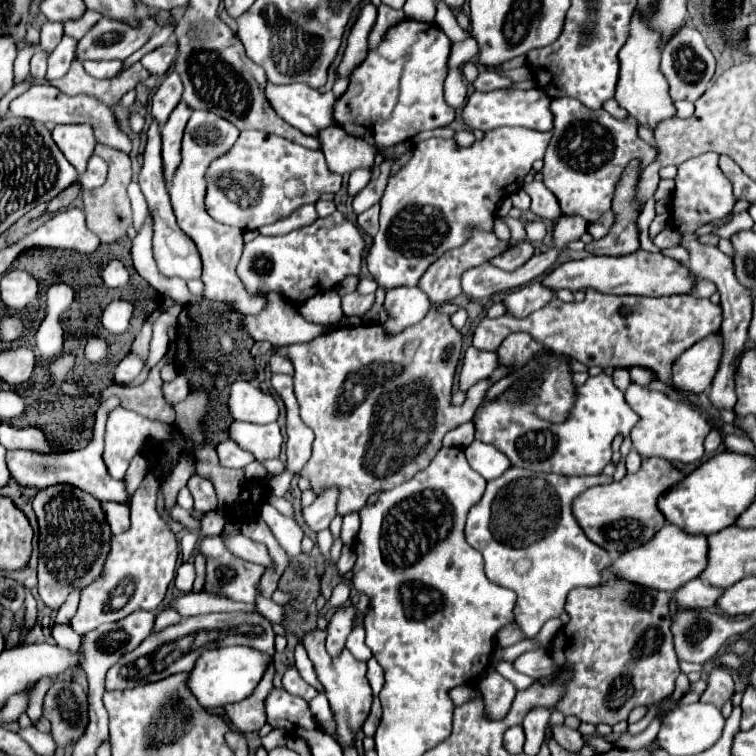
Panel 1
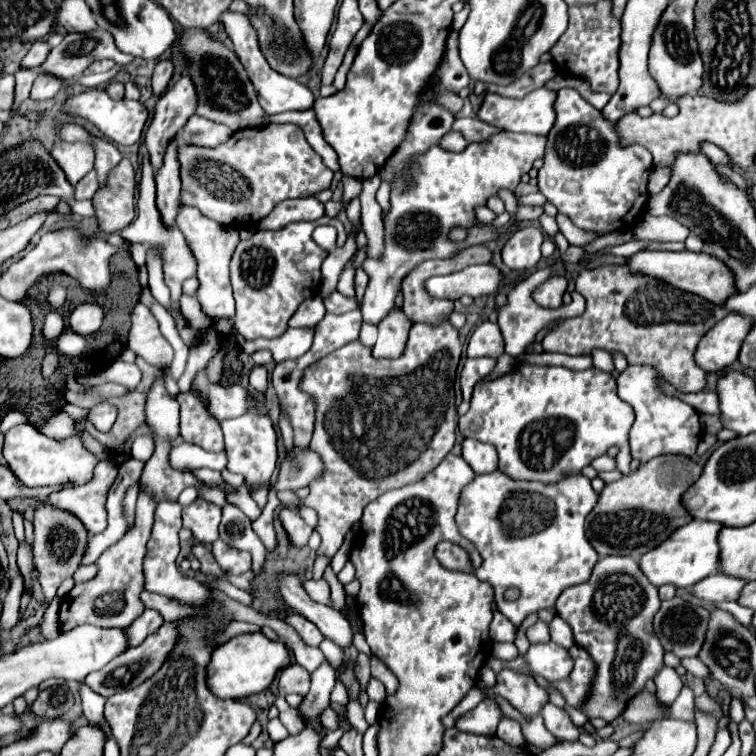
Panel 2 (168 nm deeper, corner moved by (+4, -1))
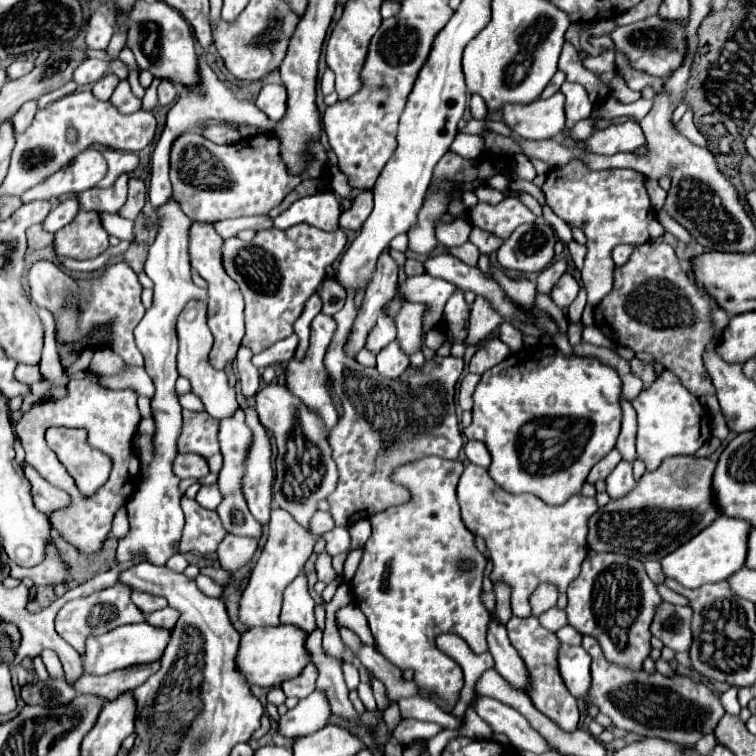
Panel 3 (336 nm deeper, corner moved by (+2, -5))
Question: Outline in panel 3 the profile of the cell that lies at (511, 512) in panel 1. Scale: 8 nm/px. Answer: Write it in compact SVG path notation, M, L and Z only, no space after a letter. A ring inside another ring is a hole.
M468 465L460 477L458 483L458 503L462 509L462 521L464 525L478 537L484 539L486 549L492 557L492 573L490 573L490 581L492 583L506 583L510 587L510 601L512 601L512 613L516 617L530 617L530 605L528 605L528 597L534 593L534 589L542 583L550 583L556 585L558 593L566 593L566 587L570 581L574 581L574 577L578 577L582 561L588 557L590 549L588 549L588 519L598 511L598 503L594 497L584 497L584 495L574 495L570 497L566 503L562 505L548 505L542 499L538 499L532 493L506 493L504 489L500 489L488 469L476 467L476 465Z

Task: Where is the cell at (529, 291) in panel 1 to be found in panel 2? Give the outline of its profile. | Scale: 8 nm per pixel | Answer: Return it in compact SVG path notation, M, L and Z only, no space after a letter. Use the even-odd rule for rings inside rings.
M550 277L546 279L536 291L534 291L534 299L536 303L540 303L542 307L560 307L562 305L562 295L566 293L568 289L568 281L566 277Z

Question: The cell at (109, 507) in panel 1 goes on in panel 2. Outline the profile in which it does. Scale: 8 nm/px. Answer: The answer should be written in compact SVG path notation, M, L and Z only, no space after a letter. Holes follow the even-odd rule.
M96 465L94 479L88 485L50 493L44 503L76 515L90 533L106 529L106 495L118 475L116 465Z

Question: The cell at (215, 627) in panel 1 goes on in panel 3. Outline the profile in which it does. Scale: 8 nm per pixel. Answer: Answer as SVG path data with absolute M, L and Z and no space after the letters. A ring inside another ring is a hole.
M154 661L146 665L132 665L126 669L118 669L106 675L82 675L74 687L78 693L90 693L100 697L104 703L108 703L114 701L118 695L140 687L158 669L160 669L160 661Z

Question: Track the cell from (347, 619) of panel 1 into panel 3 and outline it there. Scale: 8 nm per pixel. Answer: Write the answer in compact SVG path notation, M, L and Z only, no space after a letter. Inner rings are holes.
M316 689L308 697L300 699L292 711L280 717L278 733L290 739L316 733L316 729L322 729L328 725L330 715L332 713L330 713L330 703L326 701L326 693Z

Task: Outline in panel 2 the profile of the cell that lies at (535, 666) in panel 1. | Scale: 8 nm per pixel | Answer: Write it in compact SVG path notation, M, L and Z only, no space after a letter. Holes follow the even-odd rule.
M554 641L530 645L528 653L524 657L516 657L514 661L502 661L494 657L487 663L495 673L504 669L504 665L528 675L542 675L548 681L564 681L564 677L572 673L572 657L568 649L556 645Z

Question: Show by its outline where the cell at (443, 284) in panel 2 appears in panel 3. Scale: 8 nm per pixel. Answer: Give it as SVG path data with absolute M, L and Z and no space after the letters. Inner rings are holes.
M424 273L418 277L408 277L406 283L400 287L400 293L404 295L404 299L412 303L422 303L426 307L422 327L428 331L430 327L434 327L434 323L440 323L442 309L446 301L456 293L456 287L450 285L448 281Z

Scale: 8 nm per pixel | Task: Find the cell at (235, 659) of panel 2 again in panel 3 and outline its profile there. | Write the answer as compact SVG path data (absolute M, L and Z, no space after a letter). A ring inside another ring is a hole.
M278 625L278 627L270 627L270 629L252 627L246 633L242 633L242 637L240 637L236 667L250 687L252 685L276 687L292 677L298 677L302 673L302 669L310 663L310 657L302 645L304 639L306 639L306 633L302 633L300 629L294 629L294 627L286 627L286 625Z

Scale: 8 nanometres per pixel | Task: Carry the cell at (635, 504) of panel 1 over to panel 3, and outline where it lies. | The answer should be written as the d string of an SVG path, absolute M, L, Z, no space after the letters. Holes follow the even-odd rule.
M668 457L656 471L646 471L638 485L620 499L610 501L608 505L600 507L588 521L588 545L596 553L620 553L634 557L642 563L646 561L660 561L666 553L678 549L678 545L686 543L686 529L688 539L698 535L706 525L710 525L720 513L712 499L712 473L716 463L710 459L698 457Z

